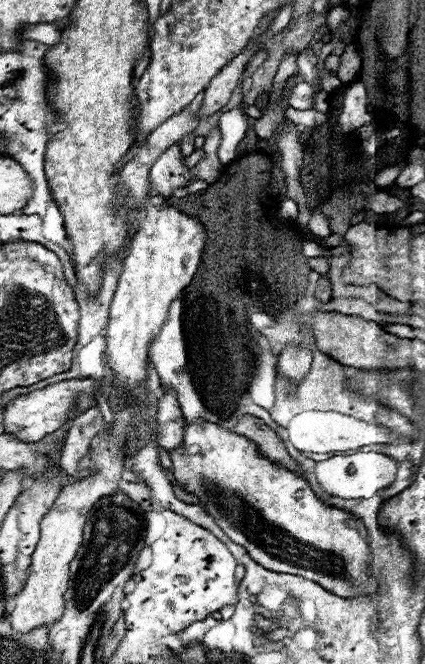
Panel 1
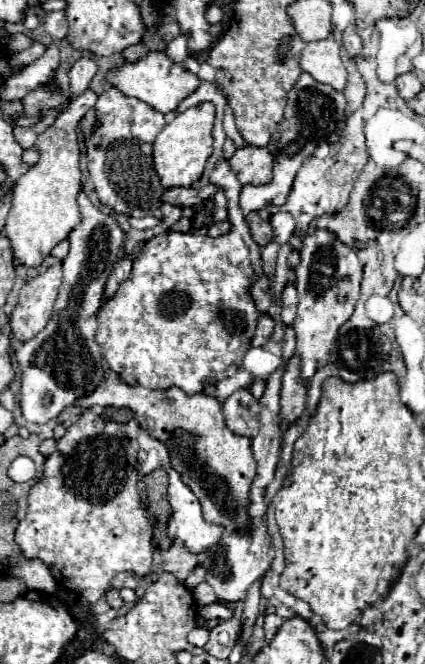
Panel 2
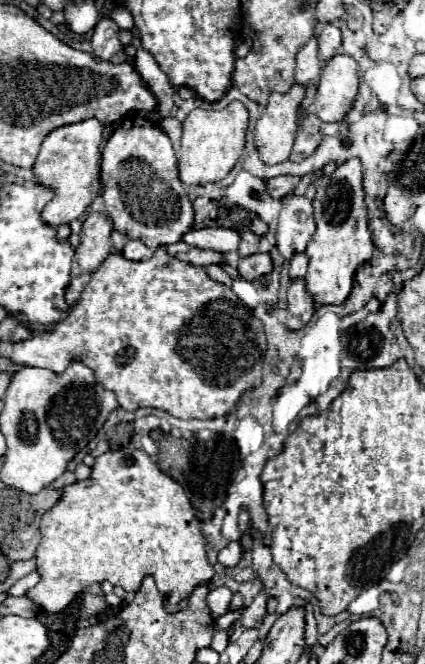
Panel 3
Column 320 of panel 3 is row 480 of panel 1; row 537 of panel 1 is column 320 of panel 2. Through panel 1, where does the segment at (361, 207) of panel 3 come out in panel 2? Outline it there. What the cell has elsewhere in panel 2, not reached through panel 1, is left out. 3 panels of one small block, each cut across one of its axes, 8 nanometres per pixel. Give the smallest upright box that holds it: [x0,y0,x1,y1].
[294,228,362,378]

